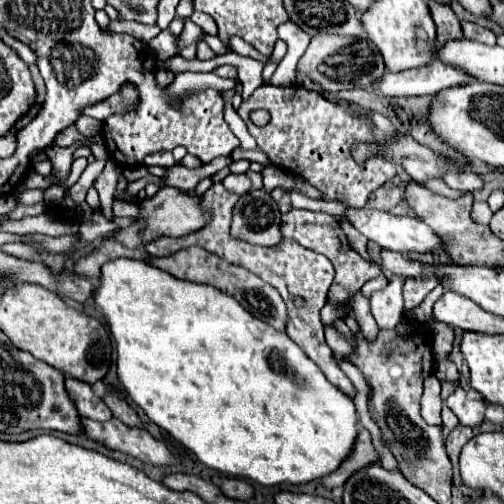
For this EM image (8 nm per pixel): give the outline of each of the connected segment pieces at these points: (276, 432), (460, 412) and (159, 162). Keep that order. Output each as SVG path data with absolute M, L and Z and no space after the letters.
M118 258L110 260L102 266L102 276L98 280L98 288L94 294L96 306L102 308L108 326L112 330L112 336L118 346L118 378L130 398L146 412L146 416L164 428L172 438L176 438L180 444L184 444L188 450L196 454L200 462L204 462L208 468L214 468L218 472L238 476L238 478L250 478L254 482L260 482L264 486L274 486L282 482L292 482L296 486L308 484L314 480L320 480L334 470L340 468L344 460L350 458L354 450L354 440L358 436L358 414L354 408L354 402L348 394L338 390L334 384L326 380L322 370L304 354L304 350L286 334L280 332L266 322L258 320L252 316L248 310L238 304L234 296L224 294L222 290L206 284L194 284L194 282L182 282L160 268L154 268L142 260L132 260L132 258Z
M460 386L444 400L444 404L458 416L460 424L464 424L464 426L478 426L484 420L486 404L482 404L482 400L478 400L478 398L470 400Z
M156 152L156 154L148 154L146 158L144 158L144 164L146 166L170 166L170 164L174 164L176 160L174 160L174 156L172 156L172 152Z

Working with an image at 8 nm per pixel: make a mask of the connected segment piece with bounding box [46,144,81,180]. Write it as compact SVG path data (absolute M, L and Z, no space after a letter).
M52 144L50 148L46 148L46 154L50 156L52 160L52 168L54 168L54 174L64 180L68 174L70 174L70 166L73 163L73 152L79 148L80 144L73 144L70 148L60 148L56 144Z

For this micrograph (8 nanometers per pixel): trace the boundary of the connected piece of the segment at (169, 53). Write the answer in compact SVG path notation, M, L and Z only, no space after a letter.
M162 30L162 32L150 42L150 48L154 50L154 54L156 54L156 58L158 58L160 62L166 62L166 60L170 60L170 58L174 58L174 56L178 54L176 42L178 42L178 36L174 36L170 30Z

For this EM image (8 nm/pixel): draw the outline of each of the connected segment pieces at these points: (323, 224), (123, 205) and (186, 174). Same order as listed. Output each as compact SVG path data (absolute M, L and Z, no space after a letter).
M292 208L288 214L282 216L282 226L280 226L280 228L282 228L282 236L284 236L284 238L298 240L298 244L302 244L304 248L314 250L314 252L318 252L318 254L324 254L324 256L332 262L332 266L334 266L334 270L336 270L334 282L332 282L330 292L328 292L328 300L330 300L332 304L344 304L344 302L348 302L350 294L358 292L372 276L376 276L376 274L382 272L376 264L366 262L360 254L356 254L356 252L350 248L350 244L348 244L344 232L342 232L342 228L340 228L340 224L338 224L336 218L330 216L330 214Z
M116 200L114 206L112 206L114 218L120 218L120 216L134 216L136 212L138 212L138 204L130 204L130 202L120 202L120 200Z
M218 158L218 160L212 160L210 164L204 164L204 166L196 168L196 170L184 168L182 164L174 164L172 168L166 168L166 174L162 176L162 182L164 182L166 186L174 186L174 188L180 188L180 190L190 192L190 190L194 190L194 188L198 186L198 182L200 182L202 178L214 176L218 170L230 166L230 162L232 162L232 160L222 160L222 158Z

